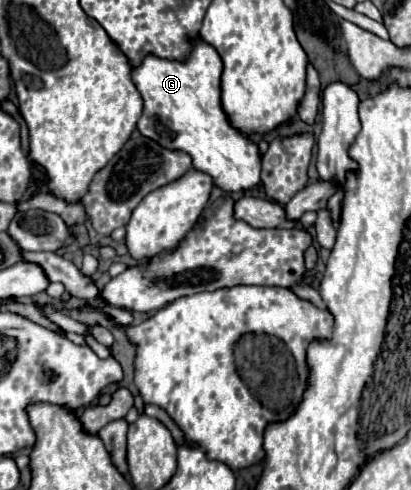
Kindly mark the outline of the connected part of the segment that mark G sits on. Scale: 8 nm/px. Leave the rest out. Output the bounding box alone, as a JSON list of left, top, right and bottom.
[131,37,261,191]

